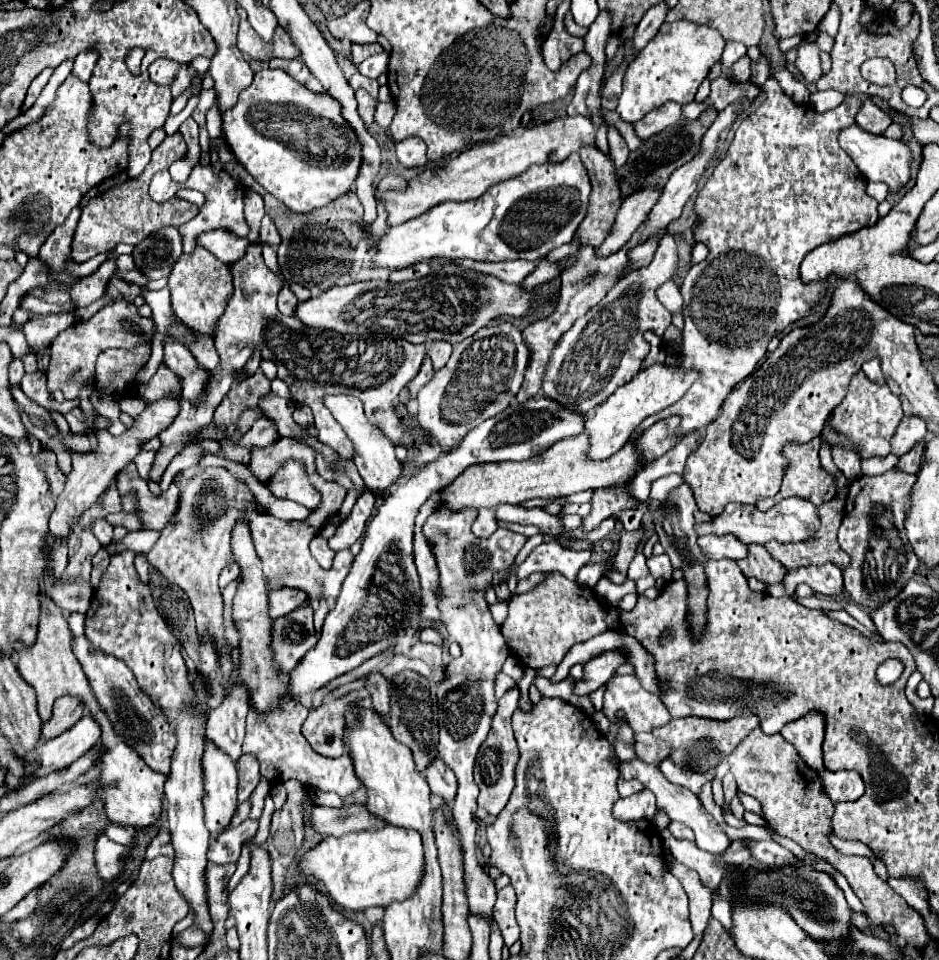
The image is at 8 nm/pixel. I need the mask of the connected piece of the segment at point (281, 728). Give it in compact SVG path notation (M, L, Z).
M299 702L289 706L289 710L279 708L266 714L257 713L252 708L247 715L247 734L243 742L243 754L253 754L259 760L261 776L269 778L271 782L285 782L297 778L311 790L319 788L325 792L337 792L341 798L345 798L361 786L361 782L353 772L351 756L343 754L339 758L327 758L317 754L301 734L301 726L307 714L309 710Z

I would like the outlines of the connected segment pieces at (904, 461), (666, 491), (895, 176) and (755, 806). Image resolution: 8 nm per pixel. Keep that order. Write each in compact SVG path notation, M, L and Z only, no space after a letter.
M917 444L913 450L909 450L907 454L903 454L899 458L899 462L895 464L895 470L907 472L907 474L917 474L917 470L921 466L921 456L923 456L923 444Z
M679 474L663 476L663 478L659 478L659 480L655 480L655 482L651 484L651 496L649 496L649 498L665 503L669 500L671 492L673 492L675 488L679 488L681 484L683 484L683 478L681 478Z
M855 124L855 126L851 126L839 134L839 144L853 158L853 162L857 164L857 168L863 172L863 176L867 180L885 182L891 192L899 192L909 182L913 154L911 154L911 148L907 144L903 144L901 140L889 140L883 136L867 134L865 130L861 130Z
M737 792L737 798L739 798L739 802L743 804L743 808L745 808L747 812L755 812L755 814L763 816L763 814L761 814L761 806L759 806L759 802L757 802L755 798L751 798L749 794L743 794L743 792Z

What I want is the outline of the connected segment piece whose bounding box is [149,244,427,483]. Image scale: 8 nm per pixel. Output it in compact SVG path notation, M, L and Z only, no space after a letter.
M249 244L245 256L229 264L233 294L229 296L227 306L215 324L213 336L215 348L221 356L221 368L211 372L211 380L201 404L191 406L191 402L183 400L179 404L179 414L175 416L175 422L171 422L171 426L163 430L163 434L159 434L161 448L150 472L150 481L159 483L173 456L189 446L187 438L191 438L195 430L201 430L203 426L207 426L207 422L213 420L213 410L233 384L233 372L251 360L255 348L259 348L261 360L275 362L277 378L281 378L291 390L291 402L295 406L309 406L313 410L317 438L323 444L331 446L341 458L353 460L355 448L351 446L351 440L347 438L347 434L343 434L343 428L335 422L335 418L331 418L331 414L323 414L327 412L323 406L323 398L327 394L353 394L355 398L359 398L365 406L369 422L373 426L379 426L379 430L383 430L383 434L387 434L387 438L395 446L401 446L405 430L399 428L399 416L393 408L393 402L399 396L399 390L417 374L427 352L425 344L411 344L403 338L387 336L385 332L339 334L333 330L317 330L303 326L293 316L283 316L277 310L279 280L265 266L261 252L263 244Z

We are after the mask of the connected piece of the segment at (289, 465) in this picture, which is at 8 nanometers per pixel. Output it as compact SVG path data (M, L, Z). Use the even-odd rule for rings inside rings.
M295 460L283 464L283 498L295 500L297 504L303 504L307 508L315 508L321 498L309 484L303 466Z

